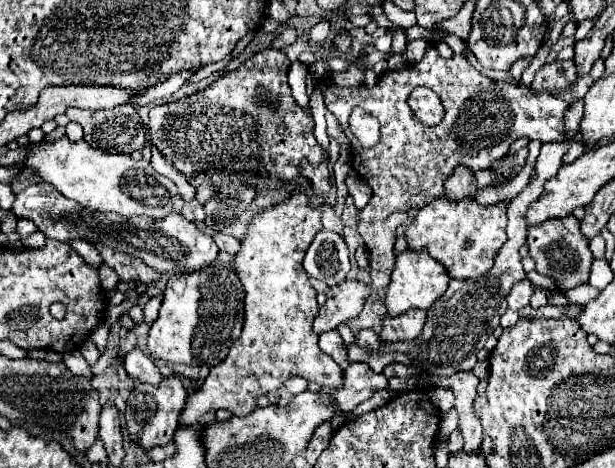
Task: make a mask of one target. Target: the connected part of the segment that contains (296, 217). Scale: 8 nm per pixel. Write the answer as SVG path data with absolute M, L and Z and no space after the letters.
M298 189L286 201L252 215L242 247L232 261L246 291L244 329L228 357L210 369L204 387L188 397L180 419L182 425L212 425L218 409L226 409L238 417L248 415L256 407L256 397L280 389L286 379L296 375L320 387L338 389L342 385L342 369L332 357L320 351L318 335L312 331L318 303L316 291L302 267L304 253L320 229L322 211L312 209L306 193Z

